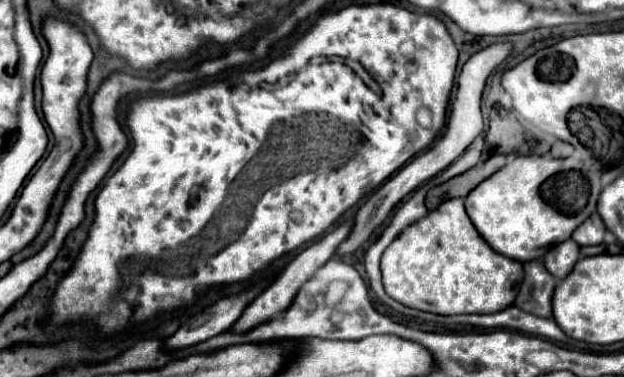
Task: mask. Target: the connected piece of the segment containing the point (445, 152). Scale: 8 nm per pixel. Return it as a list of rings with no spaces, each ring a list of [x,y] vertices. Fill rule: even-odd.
[[[498,41],[498,43],[492,43],[480,51],[476,51],[468,61],[466,65],[462,67],[462,73],[458,75],[458,89],[456,89],[456,97],[452,101],[452,109],[450,109],[450,117],[448,117],[448,125],[446,125],[446,131],[442,133],[440,141],[436,141],[428,151],[424,151],[422,155],[416,155],[410,163],[406,163],[402,169],[398,169],[398,173],[394,173],[394,177],[390,177],[388,181],[384,181],[384,185],[380,185],[380,189],[376,189],[368,201],[364,199],[364,203],[360,205],[358,213],[356,213],[356,219],[354,219],[354,227],[352,227],[352,233],[350,237],[338,247],[336,251],[336,257],[342,257],[344,253],[354,253],[370,235],[372,231],[386,219],[386,215],[392,211],[392,207],[404,199],[408,193],[412,193],[420,183],[428,181],[430,177],[434,177],[436,173],[440,173],[442,169],[446,169],[454,159],[458,159],[464,149],[482,133],[484,129],[484,121],[482,121],[482,113],[480,113],[480,97],[482,97],[482,91],[484,91],[484,85],[486,85],[486,79],[488,75],[508,59],[508,55],[512,53],[512,43],[510,41]]]

